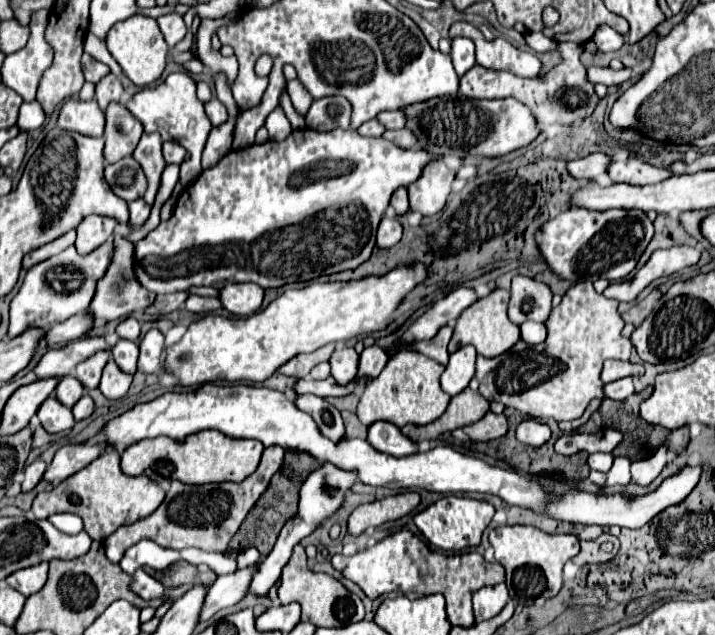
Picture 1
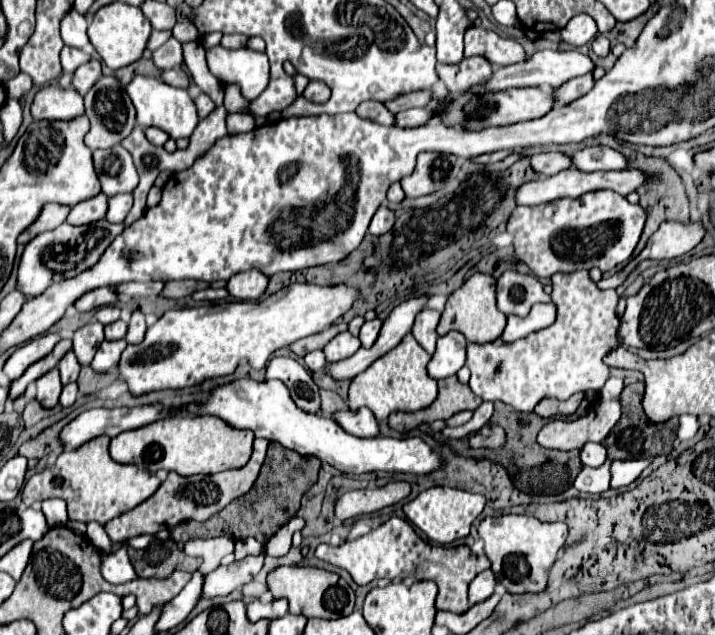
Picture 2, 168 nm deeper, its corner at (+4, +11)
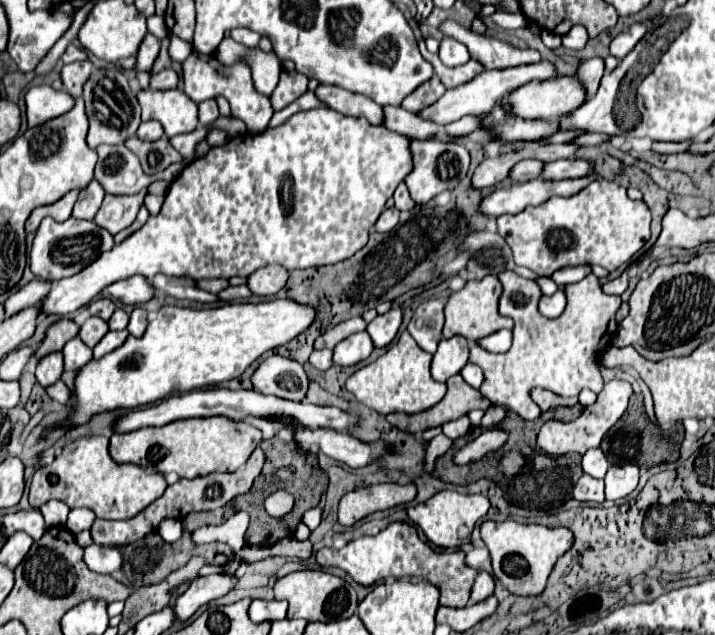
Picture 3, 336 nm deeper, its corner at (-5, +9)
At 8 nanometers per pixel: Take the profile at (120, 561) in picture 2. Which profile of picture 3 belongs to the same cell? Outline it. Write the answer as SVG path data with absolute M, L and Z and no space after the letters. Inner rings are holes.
M84 546L84 562L94 572L110 574L122 568L122 554L116 548L102 548L102 546Z

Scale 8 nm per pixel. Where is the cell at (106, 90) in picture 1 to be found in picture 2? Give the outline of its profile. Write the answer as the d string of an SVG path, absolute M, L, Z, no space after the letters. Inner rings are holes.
M91 60L83 66L79 66L73 74L73 88L77 92L81 92L81 96L85 92L89 92L89 88L93 88L93 84L103 76L101 72L101 60Z

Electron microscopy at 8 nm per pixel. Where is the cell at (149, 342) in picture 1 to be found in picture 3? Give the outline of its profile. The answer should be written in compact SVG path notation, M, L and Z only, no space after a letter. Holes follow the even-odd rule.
M134 308L132 312L130 312L130 322L128 322L128 332L132 334L132 336L142 336L144 334L144 330L146 330L146 324L148 324L148 318L146 318L148 314L146 314L146 310L142 310L142 308Z

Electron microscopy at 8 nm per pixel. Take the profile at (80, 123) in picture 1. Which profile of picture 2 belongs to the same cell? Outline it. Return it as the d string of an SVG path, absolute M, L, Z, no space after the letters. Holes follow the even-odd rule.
M45 86L35 94L31 114L35 120L73 120L73 116L85 114L83 96L73 88Z

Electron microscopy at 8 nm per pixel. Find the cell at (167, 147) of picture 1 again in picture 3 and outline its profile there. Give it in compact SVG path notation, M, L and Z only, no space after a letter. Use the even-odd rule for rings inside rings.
M150 120L150 122L142 122L142 124L138 126L136 136L142 138L142 140L156 140L156 138L162 138L164 132L162 132L162 126L160 126L158 122Z

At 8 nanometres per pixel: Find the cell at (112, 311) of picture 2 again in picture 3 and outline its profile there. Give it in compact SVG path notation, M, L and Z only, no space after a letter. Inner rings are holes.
M98 298L86 306L90 316L100 316L102 320L108 320L112 316L114 308L116 308L116 304L110 298Z

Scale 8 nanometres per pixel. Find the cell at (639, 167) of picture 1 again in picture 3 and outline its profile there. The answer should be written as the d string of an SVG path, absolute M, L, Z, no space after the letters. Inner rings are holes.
M554 160L546 162L542 168L542 174L538 178L542 180L566 180L566 178L582 178L590 172L590 164L586 160Z

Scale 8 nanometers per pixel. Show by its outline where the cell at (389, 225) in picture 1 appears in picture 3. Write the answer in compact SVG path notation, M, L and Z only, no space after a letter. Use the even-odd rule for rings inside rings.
M388 208L388 210L384 210L384 212L380 214L380 218L376 220L374 228L376 228L380 234L386 234L386 232L390 232L390 230L398 224L398 218L400 218L400 212L398 212L396 208Z

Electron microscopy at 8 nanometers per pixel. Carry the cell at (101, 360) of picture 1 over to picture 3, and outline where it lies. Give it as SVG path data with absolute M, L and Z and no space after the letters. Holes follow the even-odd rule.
M92 316L92 318L88 318L88 320L82 324L78 336L86 342L86 346L94 348L94 346L98 344L98 340L100 340L106 332L108 332L108 324L106 324L102 318Z

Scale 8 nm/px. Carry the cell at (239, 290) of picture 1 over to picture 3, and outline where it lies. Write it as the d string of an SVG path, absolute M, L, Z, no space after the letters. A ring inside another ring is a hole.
M264 266L248 276L248 286L256 296L272 296L284 288L290 272L284 266Z

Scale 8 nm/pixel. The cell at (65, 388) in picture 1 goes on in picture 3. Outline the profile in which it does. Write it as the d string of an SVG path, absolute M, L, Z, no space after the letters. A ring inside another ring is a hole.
M78 336L66 342L62 354L64 354L64 370L68 372L76 372L78 368L82 368L86 362L92 360L92 348L86 348Z

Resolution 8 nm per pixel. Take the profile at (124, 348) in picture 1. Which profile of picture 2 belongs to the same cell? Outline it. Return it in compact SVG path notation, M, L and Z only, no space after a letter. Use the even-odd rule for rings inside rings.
M121 318L113 324L107 324L105 326L105 340L123 340L125 332L127 332L127 326L129 326L129 322L125 318Z

